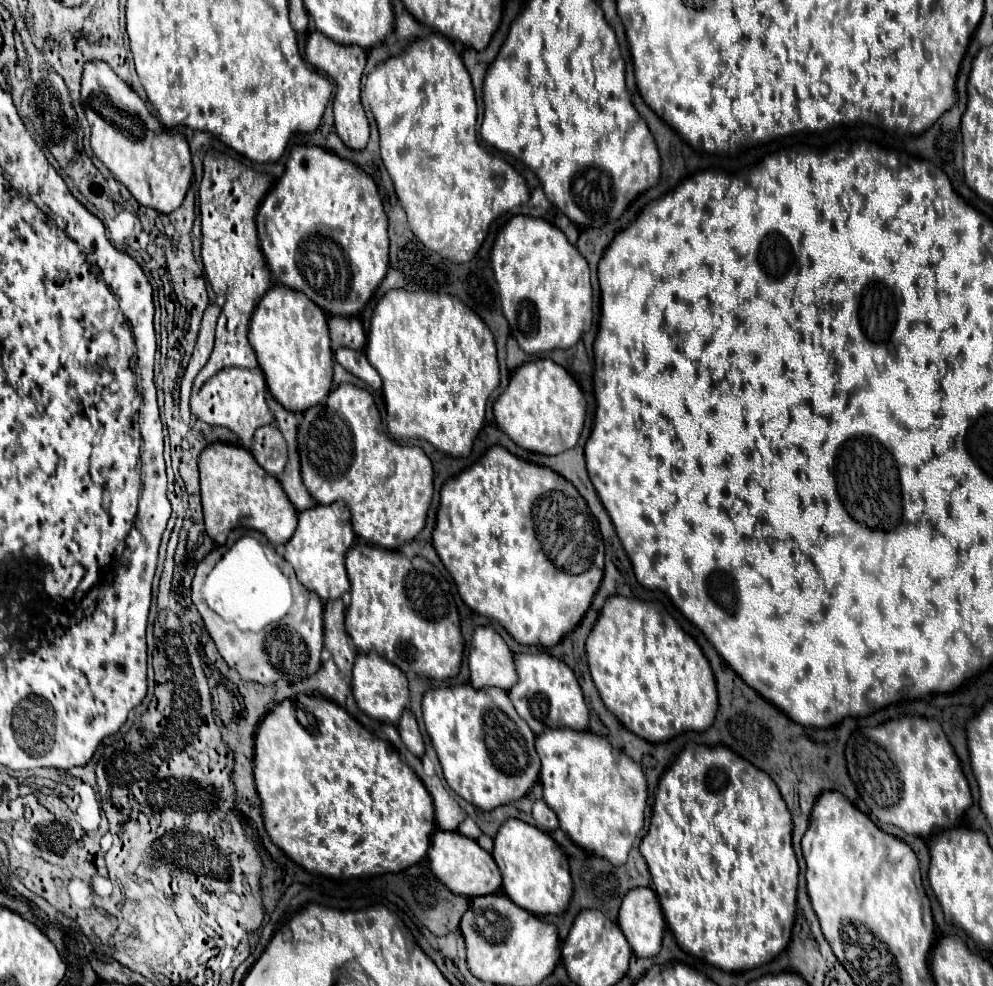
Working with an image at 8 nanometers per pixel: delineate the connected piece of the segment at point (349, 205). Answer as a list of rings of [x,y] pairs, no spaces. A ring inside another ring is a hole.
[[[294,146],[286,172],[266,194],[256,228],[276,282],[304,292],[330,316],[358,316],[388,272],[388,218],[374,180],[356,164],[318,146]]]

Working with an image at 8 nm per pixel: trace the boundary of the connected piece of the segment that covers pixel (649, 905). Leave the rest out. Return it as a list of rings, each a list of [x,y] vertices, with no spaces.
[[[636,888],[624,896],[618,926],[636,956],[656,956],[660,952],[666,922],[652,888]]]

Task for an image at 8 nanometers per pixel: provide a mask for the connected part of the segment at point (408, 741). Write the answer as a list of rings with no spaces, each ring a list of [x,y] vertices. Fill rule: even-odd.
[[[404,710],[404,716],[400,718],[400,724],[398,724],[398,732],[400,732],[406,748],[414,756],[422,758],[424,756],[424,740],[422,740],[422,734],[418,730],[418,722],[410,710]]]

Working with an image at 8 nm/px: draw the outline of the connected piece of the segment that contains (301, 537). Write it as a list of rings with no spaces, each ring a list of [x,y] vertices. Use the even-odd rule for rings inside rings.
[[[334,502],[328,506],[314,506],[298,514],[298,528],[286,544],[284,558],[294,566],[298,580],[312,592],[316,592],[324,602],[336,600],[350,590],[350,580],[346,576],[344,558],[354,544],[354,530],[350,522],[350,510],[344,502]]]

